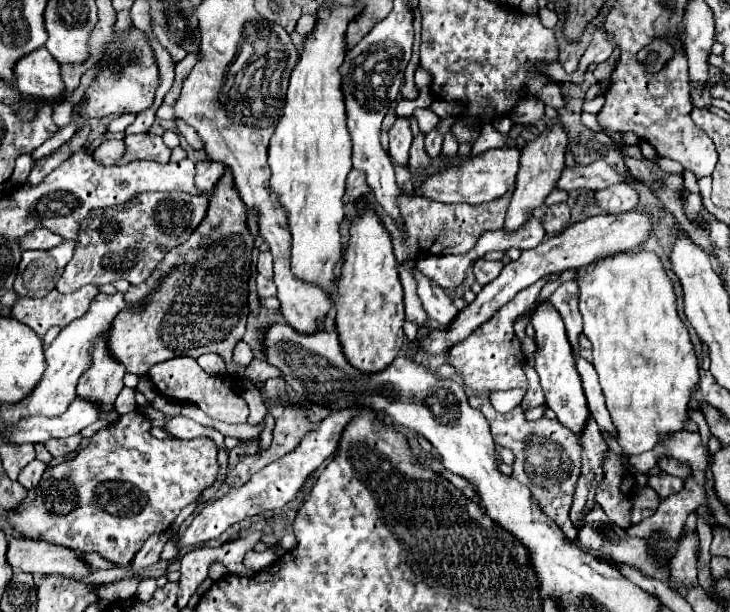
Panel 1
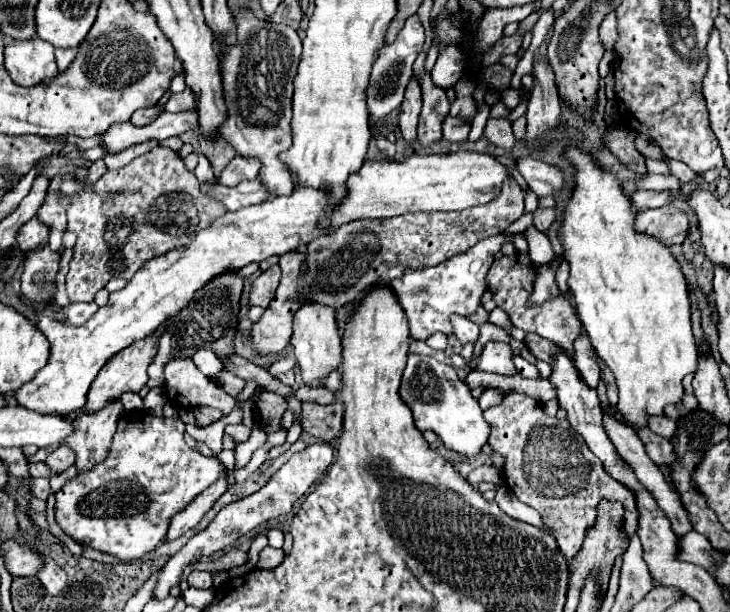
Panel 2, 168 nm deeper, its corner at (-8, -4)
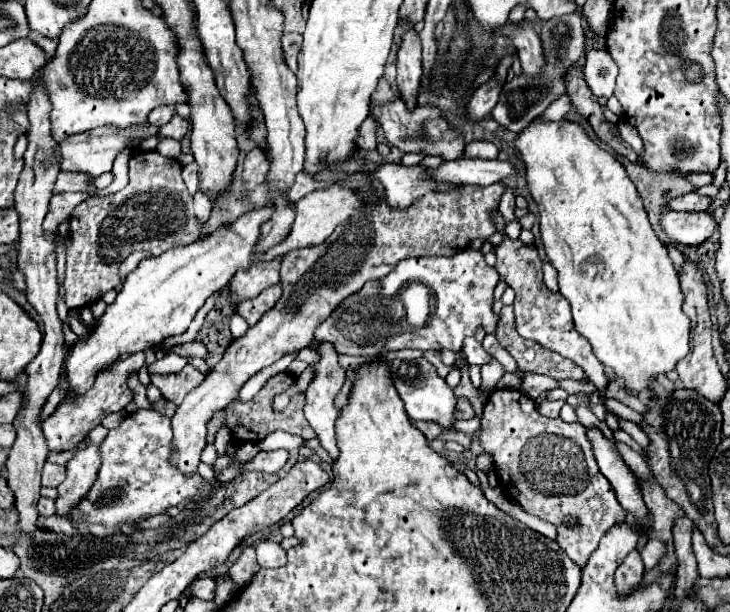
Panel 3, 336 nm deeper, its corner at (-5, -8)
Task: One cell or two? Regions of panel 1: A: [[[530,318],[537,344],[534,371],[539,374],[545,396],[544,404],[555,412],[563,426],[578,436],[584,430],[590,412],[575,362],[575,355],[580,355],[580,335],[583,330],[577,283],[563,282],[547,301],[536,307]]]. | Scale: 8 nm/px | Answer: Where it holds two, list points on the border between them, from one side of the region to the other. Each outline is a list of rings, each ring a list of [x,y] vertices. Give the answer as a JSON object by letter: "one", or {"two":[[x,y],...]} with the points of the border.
{"A":{"two":[[546,302],[558,313],[562,320],[566,337],[574,355]]}}

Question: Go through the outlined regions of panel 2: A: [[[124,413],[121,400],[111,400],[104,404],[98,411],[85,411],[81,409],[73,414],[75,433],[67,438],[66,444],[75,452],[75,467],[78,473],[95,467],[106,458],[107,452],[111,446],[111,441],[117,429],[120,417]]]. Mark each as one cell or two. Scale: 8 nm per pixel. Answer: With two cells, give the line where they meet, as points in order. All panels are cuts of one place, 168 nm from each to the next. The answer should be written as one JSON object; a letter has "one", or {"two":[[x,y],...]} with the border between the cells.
{"A":"one"}

